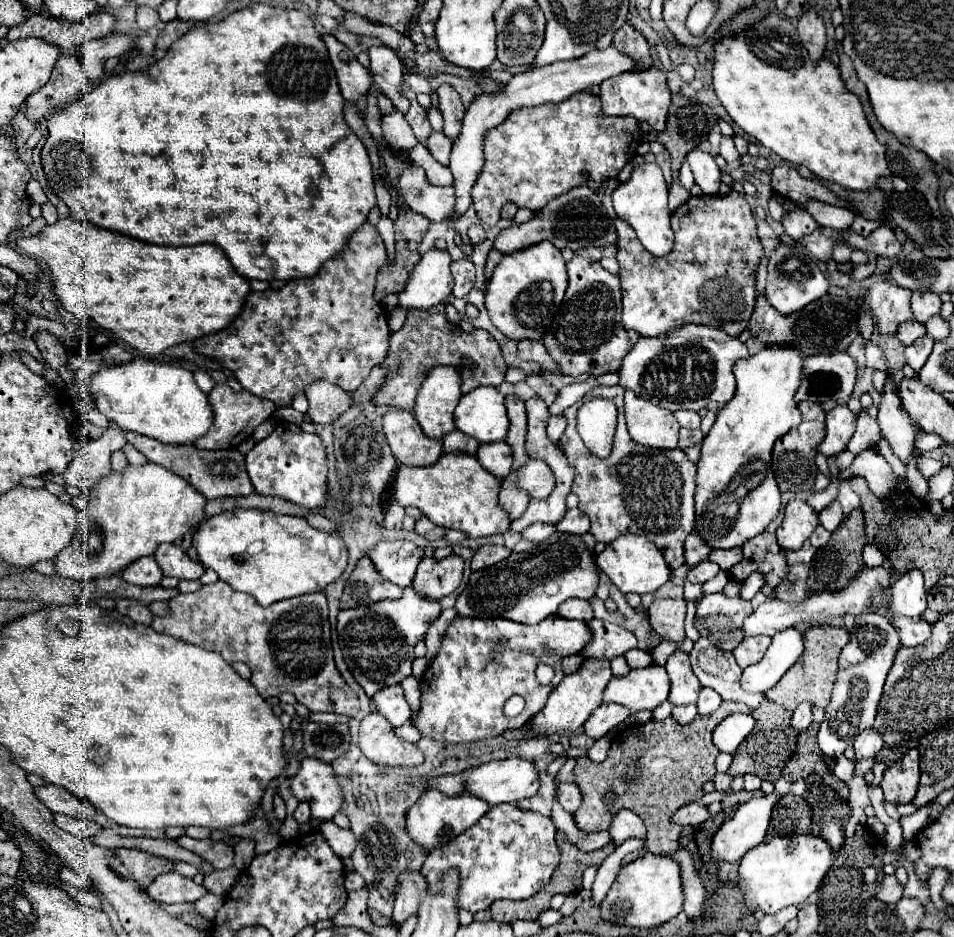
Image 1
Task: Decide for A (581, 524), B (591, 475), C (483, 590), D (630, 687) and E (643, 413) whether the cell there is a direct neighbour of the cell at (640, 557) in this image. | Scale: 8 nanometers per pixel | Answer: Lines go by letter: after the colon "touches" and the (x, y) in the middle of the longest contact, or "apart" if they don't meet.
A: apart
B: touches (651, 542)
C: touches (595, 563)
D: apart
E: apart

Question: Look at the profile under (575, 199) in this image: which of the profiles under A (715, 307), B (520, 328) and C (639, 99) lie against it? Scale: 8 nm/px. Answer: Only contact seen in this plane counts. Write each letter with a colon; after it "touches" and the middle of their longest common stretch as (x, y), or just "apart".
A: touches (615, 232)
B: touches (534, 244)
C: apart

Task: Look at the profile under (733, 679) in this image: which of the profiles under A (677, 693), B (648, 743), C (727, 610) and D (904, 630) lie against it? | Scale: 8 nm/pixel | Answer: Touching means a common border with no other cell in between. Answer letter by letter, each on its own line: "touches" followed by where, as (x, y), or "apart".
A: touches (693, 671)
B: touches (739, 702)
C: touches (715, 645)
D: apart

